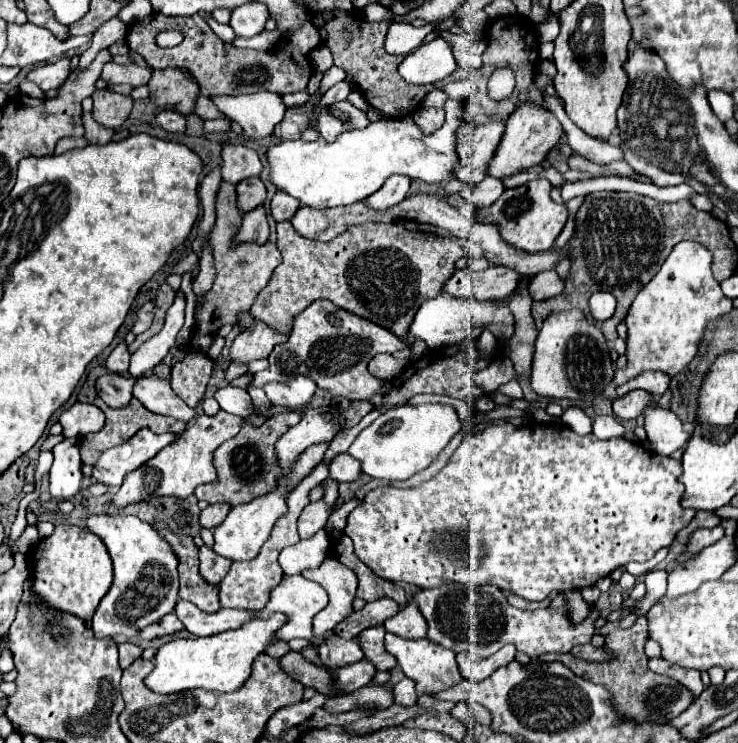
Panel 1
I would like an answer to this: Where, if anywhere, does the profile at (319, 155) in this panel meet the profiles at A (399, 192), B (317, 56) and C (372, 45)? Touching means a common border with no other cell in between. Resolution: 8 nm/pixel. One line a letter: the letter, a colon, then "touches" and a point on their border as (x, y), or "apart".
A: touches (384, 182)
B: apart
C: touches (395, 118)

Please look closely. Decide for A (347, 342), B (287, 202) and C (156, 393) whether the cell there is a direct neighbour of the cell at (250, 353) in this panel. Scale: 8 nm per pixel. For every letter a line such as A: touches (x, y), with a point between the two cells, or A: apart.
A: touches (277, 344)
B: apart
C: apart

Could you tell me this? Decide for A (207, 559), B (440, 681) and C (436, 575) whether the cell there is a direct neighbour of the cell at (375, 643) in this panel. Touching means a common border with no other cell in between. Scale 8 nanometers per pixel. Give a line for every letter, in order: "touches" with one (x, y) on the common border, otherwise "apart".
A: apart
B: touches (388, 650)
C: apart

